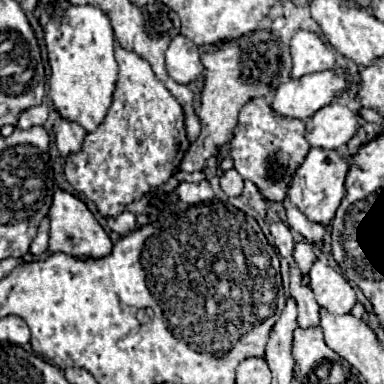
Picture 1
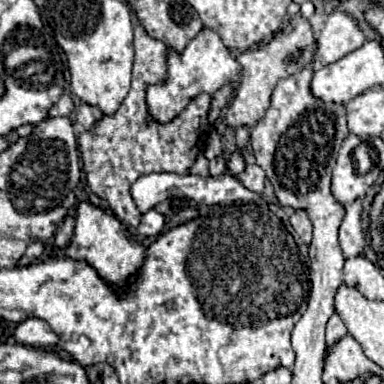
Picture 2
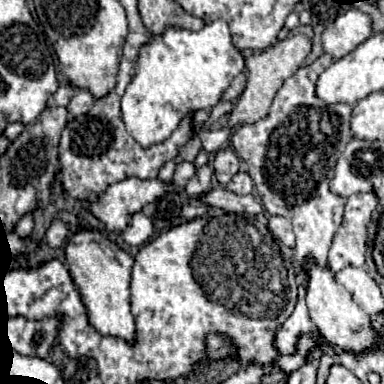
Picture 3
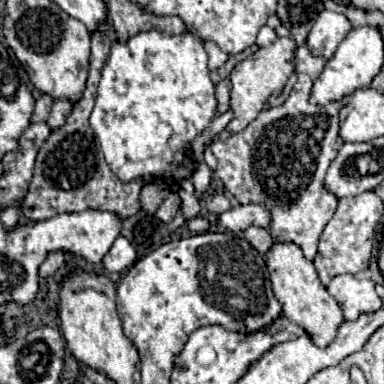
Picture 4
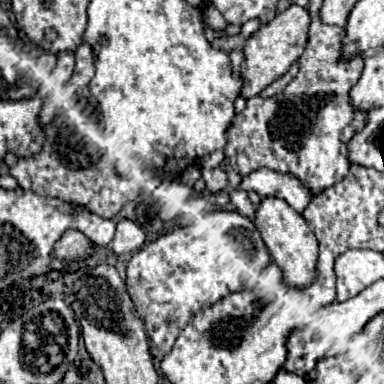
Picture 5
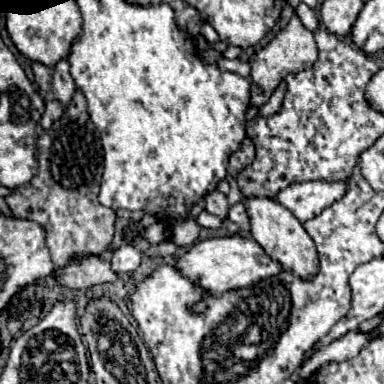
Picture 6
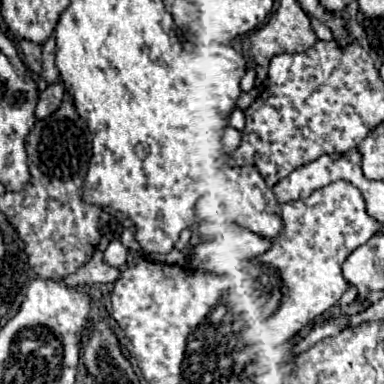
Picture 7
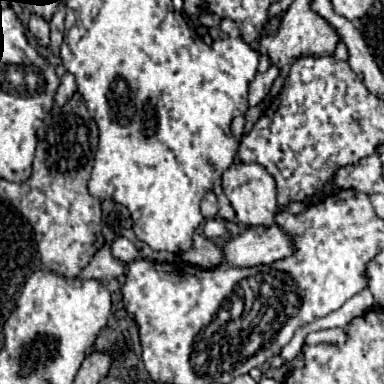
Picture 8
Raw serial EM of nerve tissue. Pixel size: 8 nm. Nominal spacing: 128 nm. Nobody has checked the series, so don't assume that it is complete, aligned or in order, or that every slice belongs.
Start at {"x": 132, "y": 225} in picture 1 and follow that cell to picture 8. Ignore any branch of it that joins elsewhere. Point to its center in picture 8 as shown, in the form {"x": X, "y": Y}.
{"x": 123, "y": 250}

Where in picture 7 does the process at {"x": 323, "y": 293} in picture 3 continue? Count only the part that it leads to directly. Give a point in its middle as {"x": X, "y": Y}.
{"x": 252, "y": 204}

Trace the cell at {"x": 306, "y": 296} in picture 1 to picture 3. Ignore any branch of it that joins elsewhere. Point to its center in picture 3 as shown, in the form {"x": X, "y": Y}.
{"x": 301, "y": 382}

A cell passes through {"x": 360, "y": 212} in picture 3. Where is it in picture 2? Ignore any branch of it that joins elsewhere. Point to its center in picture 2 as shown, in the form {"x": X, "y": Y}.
{"x": 351, "y": 235}

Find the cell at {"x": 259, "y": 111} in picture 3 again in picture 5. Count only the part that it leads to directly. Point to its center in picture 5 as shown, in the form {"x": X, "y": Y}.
{"x": 268, "y": 54}

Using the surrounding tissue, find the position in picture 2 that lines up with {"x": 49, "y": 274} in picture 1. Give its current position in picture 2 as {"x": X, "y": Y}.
{"x": 76, "y": 270}

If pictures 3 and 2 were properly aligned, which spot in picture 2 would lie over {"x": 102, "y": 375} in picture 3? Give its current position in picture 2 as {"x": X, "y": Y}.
{"x": 121, "y": 376}

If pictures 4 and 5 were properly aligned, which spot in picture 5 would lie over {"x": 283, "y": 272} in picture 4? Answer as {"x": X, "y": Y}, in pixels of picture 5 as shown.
{"x": 283, "y": 247}

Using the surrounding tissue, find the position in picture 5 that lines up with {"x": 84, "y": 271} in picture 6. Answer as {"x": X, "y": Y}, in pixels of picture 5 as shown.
{"x": 85, "y": 251}

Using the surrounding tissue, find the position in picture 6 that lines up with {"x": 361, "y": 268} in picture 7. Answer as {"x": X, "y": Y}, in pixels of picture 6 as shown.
{"x": 375, "y": 280}

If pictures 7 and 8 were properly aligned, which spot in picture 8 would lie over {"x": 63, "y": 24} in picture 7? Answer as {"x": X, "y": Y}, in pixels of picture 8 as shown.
{"x": 75, "y": 16}

